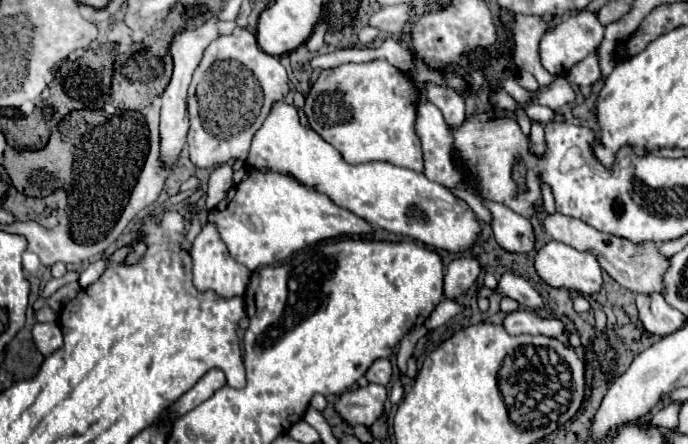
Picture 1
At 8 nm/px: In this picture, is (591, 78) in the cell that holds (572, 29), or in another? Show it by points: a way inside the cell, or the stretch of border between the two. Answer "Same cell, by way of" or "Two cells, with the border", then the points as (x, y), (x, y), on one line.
Two cells, with the border (564, 76), (567, 75), (567, 72), (577, 62), (581, 62), (589, 54), (598, 53)

